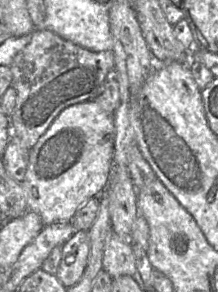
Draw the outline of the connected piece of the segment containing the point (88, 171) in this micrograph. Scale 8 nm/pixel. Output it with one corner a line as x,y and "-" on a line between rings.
92,99
65,108
29,151
25,178
21,183
28,211
37,213
44,226
71,222
79,206
92,197
98,197
107,186
113,163
114,141
113,115
102,110

